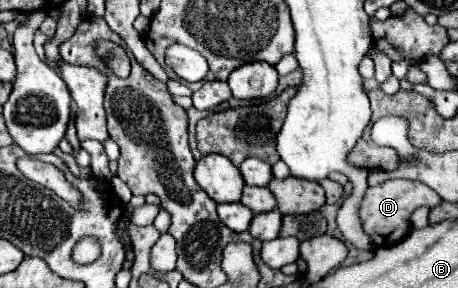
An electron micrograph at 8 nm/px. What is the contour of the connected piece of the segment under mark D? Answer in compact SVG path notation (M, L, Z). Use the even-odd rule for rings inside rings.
M388 179L384 183L378 183L374 187L368 187L364 193L364 199L360 203L360 221L364 233L372 239L374 247L390 247L398 241L402 241L410 233L410 215L418 207L436 207L442 199L424 183L410 181L410 179Z

